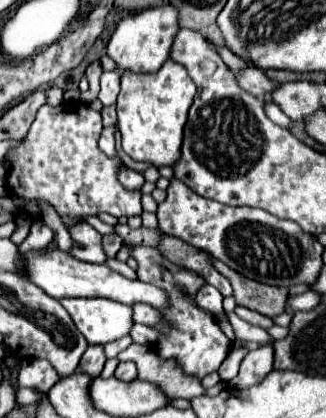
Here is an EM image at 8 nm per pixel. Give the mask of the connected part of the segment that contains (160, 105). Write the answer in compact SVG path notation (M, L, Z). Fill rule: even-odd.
M166 61L162 69L156 73L144 73L144 75L134 75L134 77L122 77L122 91L118 95L118 129L122 133L122 149L128 153L134 161L142 163L152 163L154 167L162 165L176 165L180 159L180 147L182 147L182 131L188 119L188 109L192 105L192 99L196 95L196 85L182 69L182 65L174 61Z

